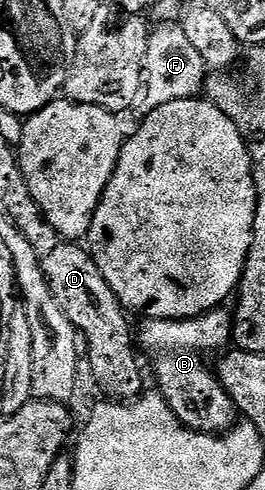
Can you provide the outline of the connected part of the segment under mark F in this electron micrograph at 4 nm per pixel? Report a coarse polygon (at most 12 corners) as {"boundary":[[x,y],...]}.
{"boundary":[[181,24],[151,34],[136,102],[145,115],[207,84]]}

